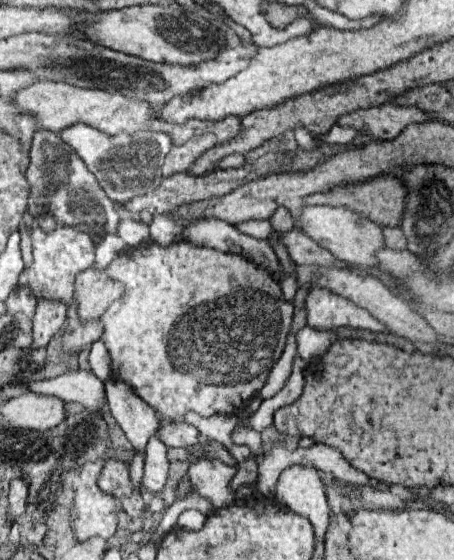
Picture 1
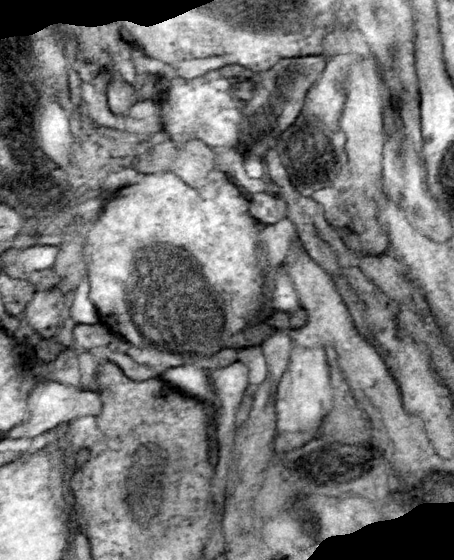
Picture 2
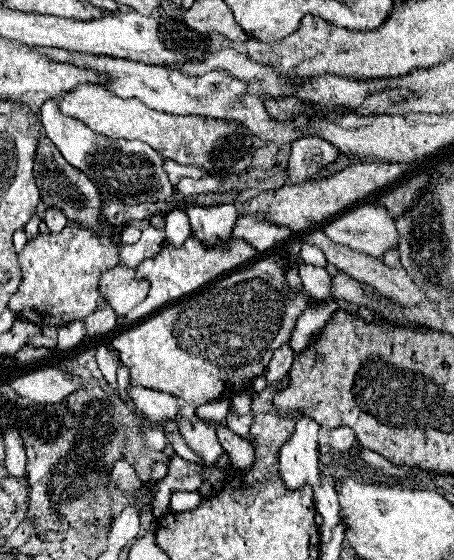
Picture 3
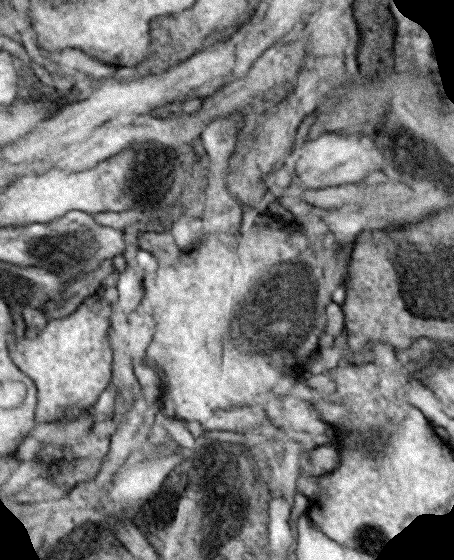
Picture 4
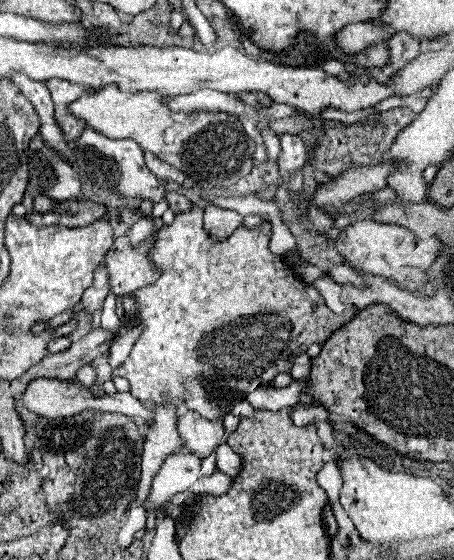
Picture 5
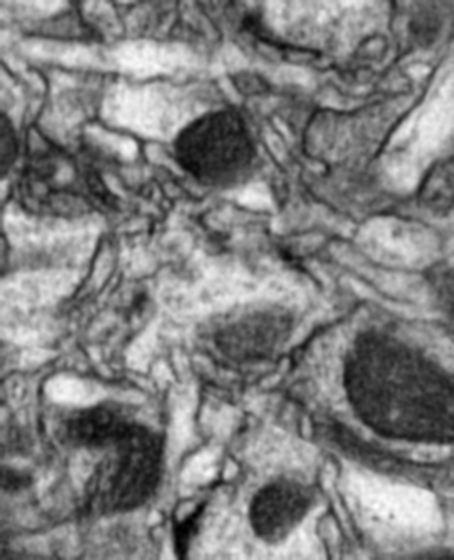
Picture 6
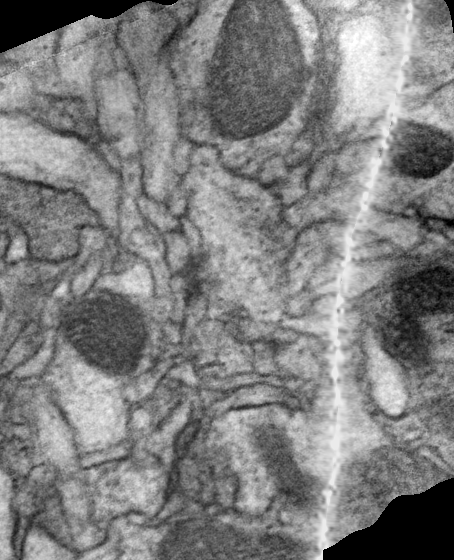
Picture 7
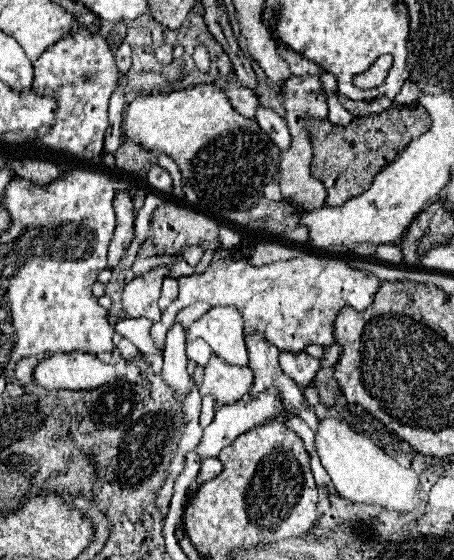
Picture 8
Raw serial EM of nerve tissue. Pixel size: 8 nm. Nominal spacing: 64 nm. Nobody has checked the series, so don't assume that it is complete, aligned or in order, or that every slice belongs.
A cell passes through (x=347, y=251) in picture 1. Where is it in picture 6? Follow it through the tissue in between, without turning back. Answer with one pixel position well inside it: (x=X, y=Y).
(x=389, y=241)

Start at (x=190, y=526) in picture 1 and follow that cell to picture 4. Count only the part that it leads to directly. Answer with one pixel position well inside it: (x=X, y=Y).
(x=307, y=486)

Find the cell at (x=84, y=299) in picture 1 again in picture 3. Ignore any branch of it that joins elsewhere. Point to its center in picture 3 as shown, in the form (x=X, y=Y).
(x=121, y=289)

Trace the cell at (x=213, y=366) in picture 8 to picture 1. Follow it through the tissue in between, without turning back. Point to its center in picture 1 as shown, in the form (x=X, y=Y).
(x=211, y=478)

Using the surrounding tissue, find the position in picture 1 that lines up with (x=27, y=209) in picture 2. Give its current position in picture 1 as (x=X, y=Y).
(x=107, y=455)

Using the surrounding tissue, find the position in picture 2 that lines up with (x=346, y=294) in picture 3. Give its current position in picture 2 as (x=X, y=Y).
(x=232, y=410)

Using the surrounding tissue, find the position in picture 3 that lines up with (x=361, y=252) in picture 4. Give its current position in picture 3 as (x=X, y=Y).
(x=341, y=318)

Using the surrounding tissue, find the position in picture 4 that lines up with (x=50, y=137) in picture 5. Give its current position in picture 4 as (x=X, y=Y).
(x=1, y=251)

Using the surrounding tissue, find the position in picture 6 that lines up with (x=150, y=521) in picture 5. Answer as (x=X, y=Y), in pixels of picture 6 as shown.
(x=167, y=517)

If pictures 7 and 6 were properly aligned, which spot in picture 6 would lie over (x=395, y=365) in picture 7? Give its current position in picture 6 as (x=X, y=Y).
(x=89, y=402)

